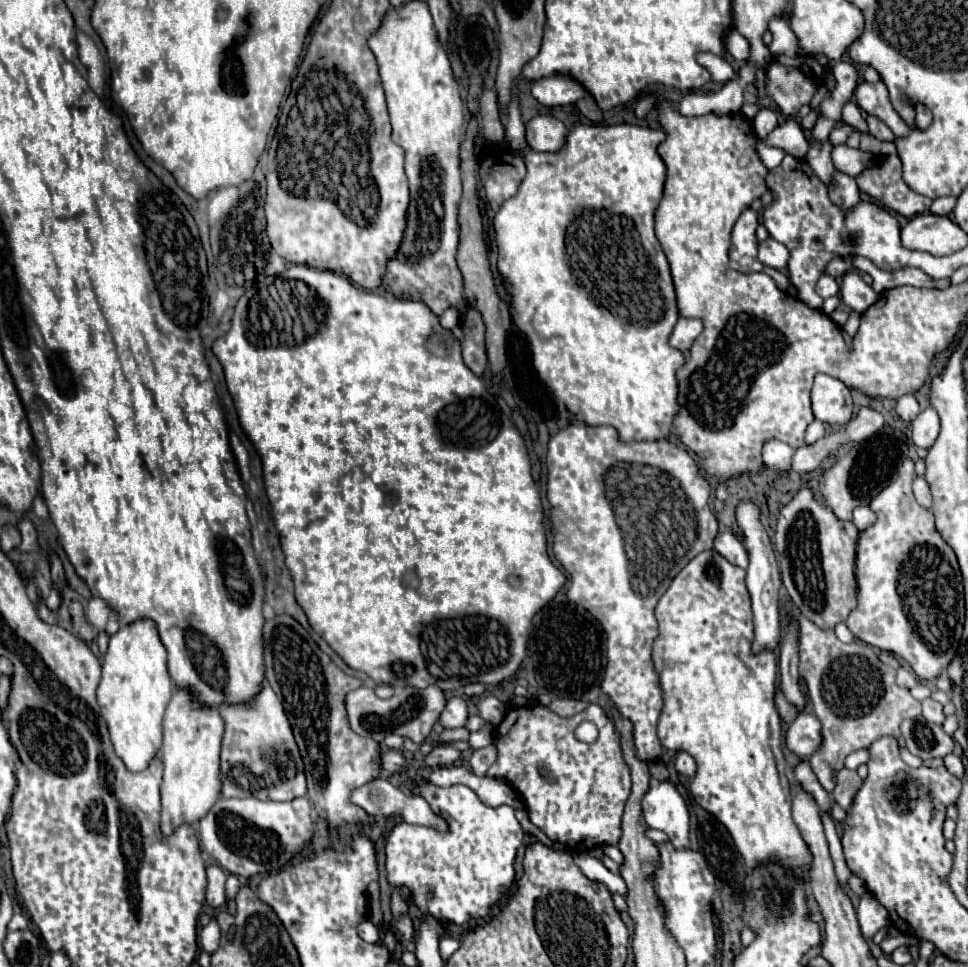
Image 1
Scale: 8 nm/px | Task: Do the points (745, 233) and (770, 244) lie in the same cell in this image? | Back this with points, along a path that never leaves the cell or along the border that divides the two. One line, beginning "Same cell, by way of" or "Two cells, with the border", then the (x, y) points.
Two cells, with the border (759, 242), (758, 261), (761, 261), (764, 265), (774, 268), (775, 270), (786, 272)

